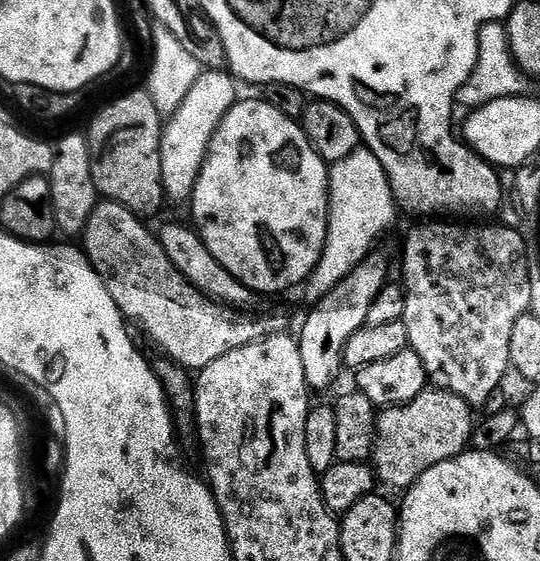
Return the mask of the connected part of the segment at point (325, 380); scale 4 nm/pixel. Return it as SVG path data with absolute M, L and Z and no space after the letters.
M372 254L359 263L356 268L350 269L344 275L343 281L332 290L326 292L314 305L315 308L307 316L307 321L303 324L303 329L297 332L299 341L299 349L301 350L301 362L305 366L305 378L307 379L308 389L327 388L339 376L339 371L344 371L343 351L349 342L349 338L353 333L359 331L367 323L367 309L373 306L374 300L388 283L387 271L391 268L391 264L383 256Z

